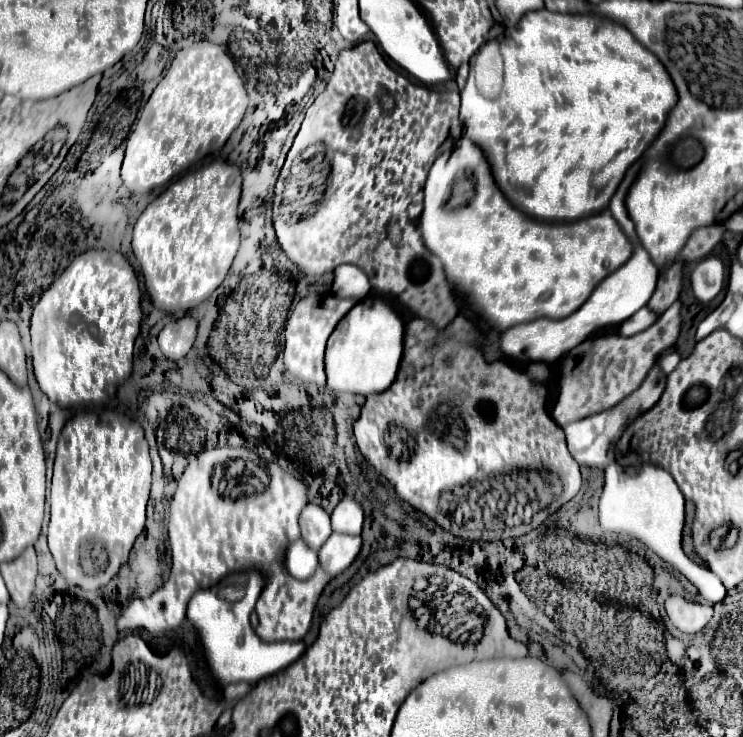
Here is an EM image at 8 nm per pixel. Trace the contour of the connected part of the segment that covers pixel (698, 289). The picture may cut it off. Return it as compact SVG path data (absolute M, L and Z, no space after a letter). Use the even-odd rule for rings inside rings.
M707 256L691 271L690 281L701 302L713 300L724 286L726 265L719 256Z

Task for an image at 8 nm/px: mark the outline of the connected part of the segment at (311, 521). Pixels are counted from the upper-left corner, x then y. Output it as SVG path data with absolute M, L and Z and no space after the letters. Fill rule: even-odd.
M307 504L301 512L301 518L299 518L299 526L301 526L301 538L305 540L305 544L309 544L309 548L313 548L317 552L317 566L318 566L318 552L319 548L325 544L327 536L331 534L331 524L329 524L329 514L317 506L317 504Z

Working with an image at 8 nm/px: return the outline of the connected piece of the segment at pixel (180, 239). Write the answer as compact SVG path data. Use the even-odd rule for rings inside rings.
M216 160L169 184L167 190L145 208L133 228L131 244L155 308L163 312L187 312L217 290L239 248L239 196L239 168L225 160Z

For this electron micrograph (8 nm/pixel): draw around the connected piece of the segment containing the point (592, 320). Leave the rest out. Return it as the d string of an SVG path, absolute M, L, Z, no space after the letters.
M621 182L617 192L613 194L611 202L609 202L609 210L613 214L613 218L619 222L621 230L627 234L627 238L633 244L633 254L629 256L629 260L617 268L615 272L611 272L601 284L597 284L597 288L591 292L591 296L587 298L587 302L575 310L571 316L563 318L563 320L551 320L551 318L539 318L533 320L529 324L521 324L521 326L513 326L509 328L503 336L501 336L501 350L517 360L525 360L525 362L555 362L561 354L565 354L567 350L575 348L577 344L581 344L589 334L605 328L605 326L617 326L623 320L627 320L629 316L633 316L639 308L643 308L653 290L655 290L655 282L657 282L657 268L653 266L649 254L645 252L645 248L639 244L639 238L633 230L633 222L627 216L625 210L625 194L629 190L631 182Z

